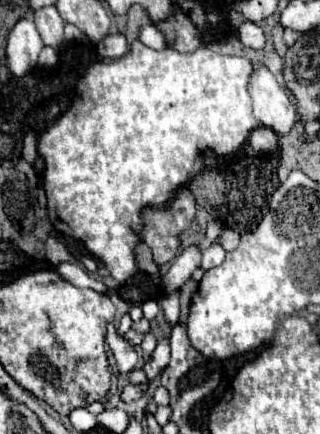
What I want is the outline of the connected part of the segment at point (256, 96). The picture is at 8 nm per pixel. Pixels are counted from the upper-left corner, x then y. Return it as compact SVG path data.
M258 64L258 70L252 76L250 82L250 96L254 100L254 116L258 118L258 122L266 128L272 128L276 134L288 134L294 124L298 122L298 114L296 114L296 106L290 102L288 94L280 88L280 84L276 82L276 78L270 74L270 70L262 64Z

